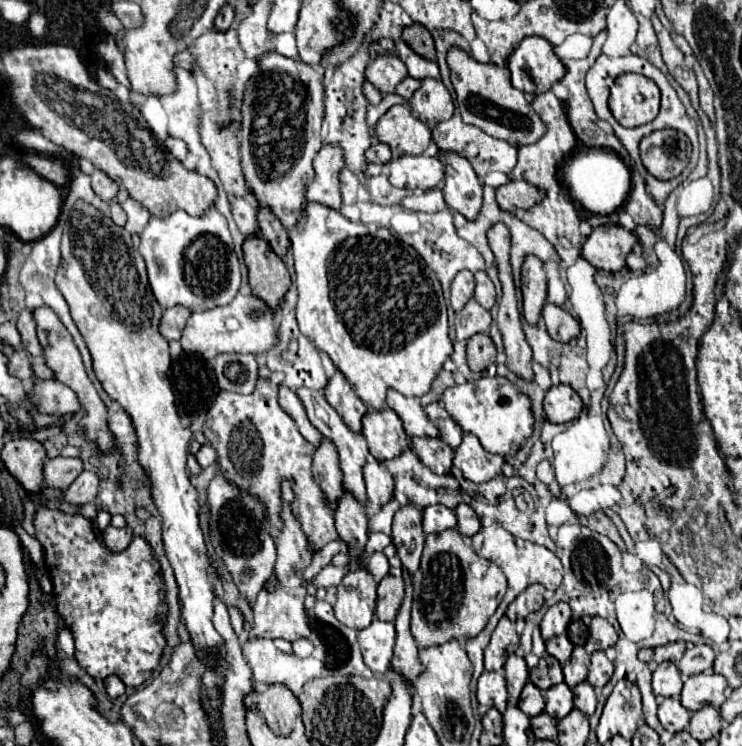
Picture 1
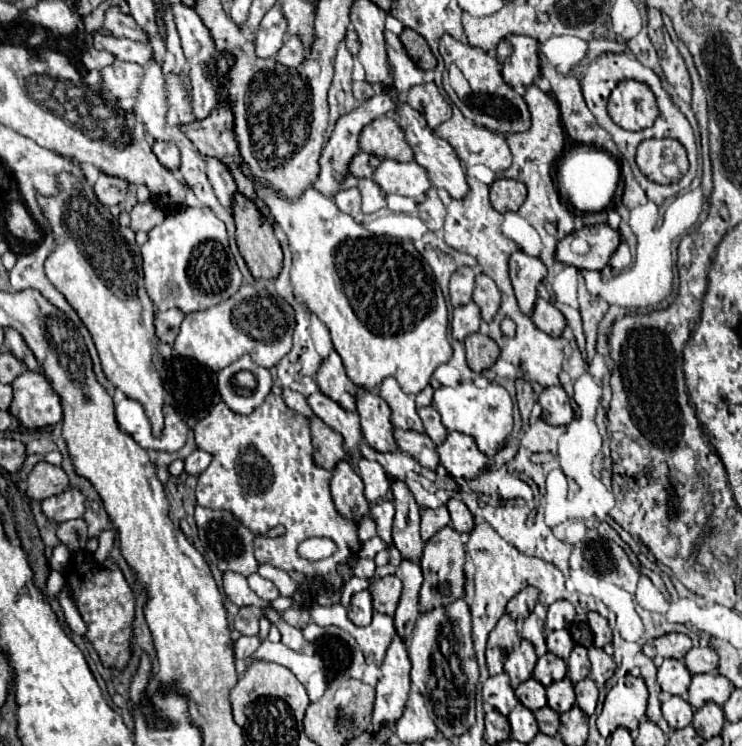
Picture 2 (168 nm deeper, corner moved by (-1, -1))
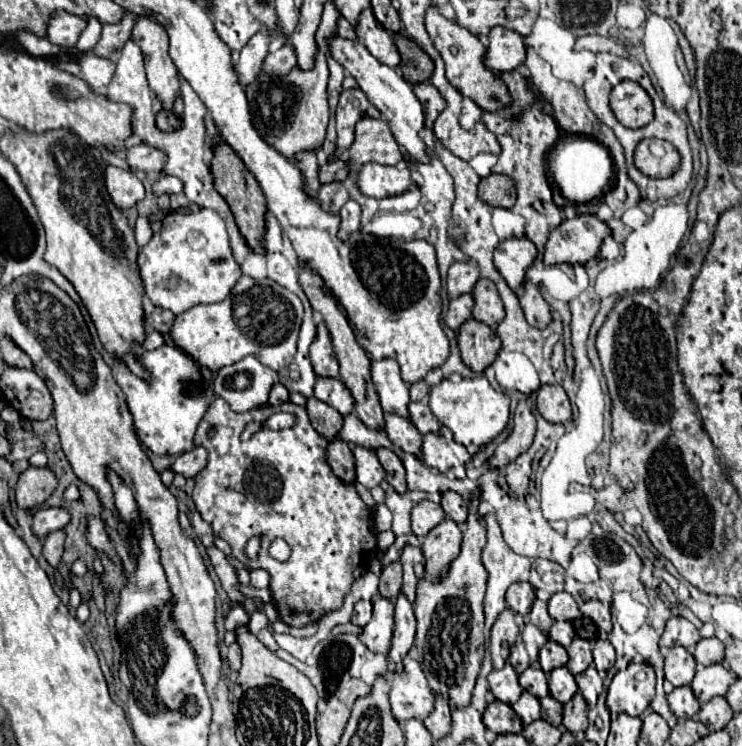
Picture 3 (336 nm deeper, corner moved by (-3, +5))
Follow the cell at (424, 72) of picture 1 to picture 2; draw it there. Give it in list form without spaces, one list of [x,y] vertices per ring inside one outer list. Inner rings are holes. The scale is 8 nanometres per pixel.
[[[386,29],[384,39],[386,39],[386,55],[388,55],[394,89],[402,97],[406,97],[410,87],[420,85],[424,81],[424,71],[418,71],[418,67],[414,67],[414,63],[410,63],[410,57],[406,55],[406,51],[402,51],[402,43],[400,43],[398,35],[394,35],[392,31]]]

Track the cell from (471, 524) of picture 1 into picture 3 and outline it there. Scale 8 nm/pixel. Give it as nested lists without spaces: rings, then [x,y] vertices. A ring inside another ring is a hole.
[[[446,491],[442,495],[442,509],[446,511],[446,515],[450,519],[454,519],[458,525],[464,525],[466,517],[468,517],[468,501],[464,501],[458,493],[454,491]]]

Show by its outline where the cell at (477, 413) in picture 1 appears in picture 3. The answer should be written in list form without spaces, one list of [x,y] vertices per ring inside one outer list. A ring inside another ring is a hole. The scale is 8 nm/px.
[[[486,377],[462,379],[458,383],[444,379],[442,383],[430,389],[428,405],[432,413],[438,417],[438,421],[450,427],[454,439],[462,443],[472,455],[478,453],[480,447],[494,441],[510,419],[510,397],[504,391],[496,391],[492,385],[488,385]]]

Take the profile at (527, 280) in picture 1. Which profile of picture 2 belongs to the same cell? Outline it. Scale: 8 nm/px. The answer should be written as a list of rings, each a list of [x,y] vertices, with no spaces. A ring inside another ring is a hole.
[[[524,251],[512,253],[508,259],[508,267],[518,305],[526,315],[530,315],[534,301],[538,297],[536,287],[546,277],[546,267],[538,257],[530,257]]]

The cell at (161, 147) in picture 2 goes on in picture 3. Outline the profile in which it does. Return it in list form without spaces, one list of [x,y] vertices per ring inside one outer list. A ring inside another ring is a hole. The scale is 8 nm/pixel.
[[[148,143],[130,147],[126,151],[126,161],[134,171],[160,173],[164,169],[164,153],[160,153],[160,149],[152,149]]]

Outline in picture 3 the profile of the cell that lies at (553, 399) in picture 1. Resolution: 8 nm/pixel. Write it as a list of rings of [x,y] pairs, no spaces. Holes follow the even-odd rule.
[[[554,383],[554,385],[542,385],[536,397],[536,405],[540,415],[546,421],[552,423],[566,423],[572,419],[572,409],[570,409],[570,401],[568,395],[564,391],[562,385]]]

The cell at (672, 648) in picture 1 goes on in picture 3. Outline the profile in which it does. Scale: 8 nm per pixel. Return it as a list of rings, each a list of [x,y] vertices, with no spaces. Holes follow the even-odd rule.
[[[672,617],[668,619],[666,623],[666,629],[660,637],[660,647],[686,647],[686,649],[692,649],[696,643],[700,641],[700,635],[698,635],[698,629],[684,617]]]

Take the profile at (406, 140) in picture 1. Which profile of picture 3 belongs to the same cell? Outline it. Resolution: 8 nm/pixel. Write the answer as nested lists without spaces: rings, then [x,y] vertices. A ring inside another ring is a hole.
[[[362,117],[356,123],[356,137],[350,147],[352,163],[364,165],[376,161],[382,165],[398,165],[402,159],[402,151],[384,119]]]

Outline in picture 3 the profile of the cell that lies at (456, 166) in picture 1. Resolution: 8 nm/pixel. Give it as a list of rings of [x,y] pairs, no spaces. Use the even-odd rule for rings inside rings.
[[[334,35],[330,41],[330,53],[358,81],[360,89],[366,93],[366,97],[372,101],[372,105],[378,107],[382,117],[386,117],[396,143],[402,145],[402,149],[412,159],[416,159],[420,163],[428,163],[430,161],[428,145],[420,137],[420,131],[426,129],[424,127],[424,105],[420,105],[418,97],[414,95],[412,87],[404,81],[404,77],[400,77],[398,71],[394,71],[386,65],[380,65],[380,61],[376,61],[376,57],[372,57],[372,53],[368,53],[368,49],[364,49],[364,45],[360,41],[348,41],[348,39]]]

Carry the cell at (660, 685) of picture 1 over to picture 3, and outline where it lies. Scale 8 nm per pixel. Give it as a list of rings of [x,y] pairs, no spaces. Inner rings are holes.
[[[672,647],[666,655],[666,663],[664,663],[664,673],[666,679],[674,685],[674,687],[682,687],[682,685],[690,685],[696,673],[696,663],[694,657],[688,653],[688,649],[684,647]]]

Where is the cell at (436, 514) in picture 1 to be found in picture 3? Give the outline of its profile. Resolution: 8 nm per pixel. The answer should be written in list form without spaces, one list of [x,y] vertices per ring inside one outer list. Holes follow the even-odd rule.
[[[420,501],[412,511],[412,531],[418,537],[428,535],[430,529],[434,529],[440,521],[446,519],[446,513],[442,505],[432,501]]]

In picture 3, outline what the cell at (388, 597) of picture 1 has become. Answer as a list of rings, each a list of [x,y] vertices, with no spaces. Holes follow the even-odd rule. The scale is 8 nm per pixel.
[[[400,561],[390,563],[382,569],[380,575],[380,595],[394,601],[402,589],[402,565]]]

